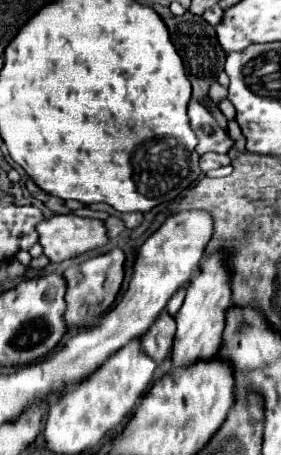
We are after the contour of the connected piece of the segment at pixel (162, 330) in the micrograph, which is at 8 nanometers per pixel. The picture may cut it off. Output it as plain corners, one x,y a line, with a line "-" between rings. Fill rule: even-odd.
164,309
160,313
160,319
156,319
156,323
152,323
152,327
148,329
148,335
142,337
142,347
144,351
156,359
156,363
160,363
164,357
168,357
168,351
172,347
172,339
176,333
176,321
174,317

